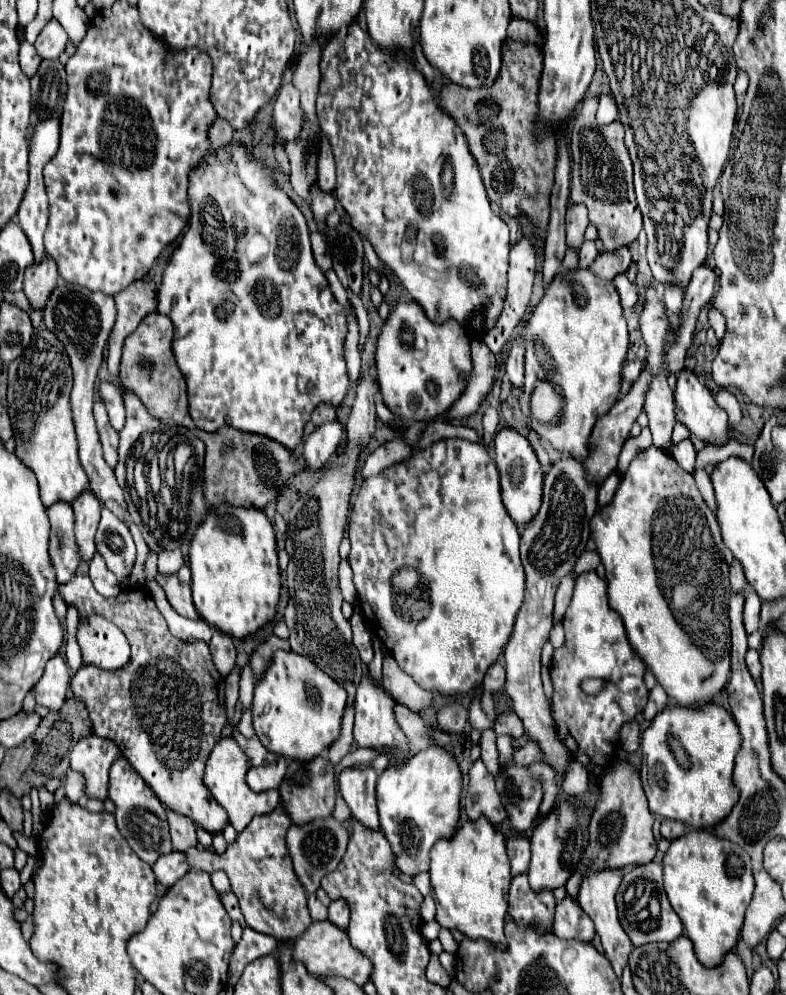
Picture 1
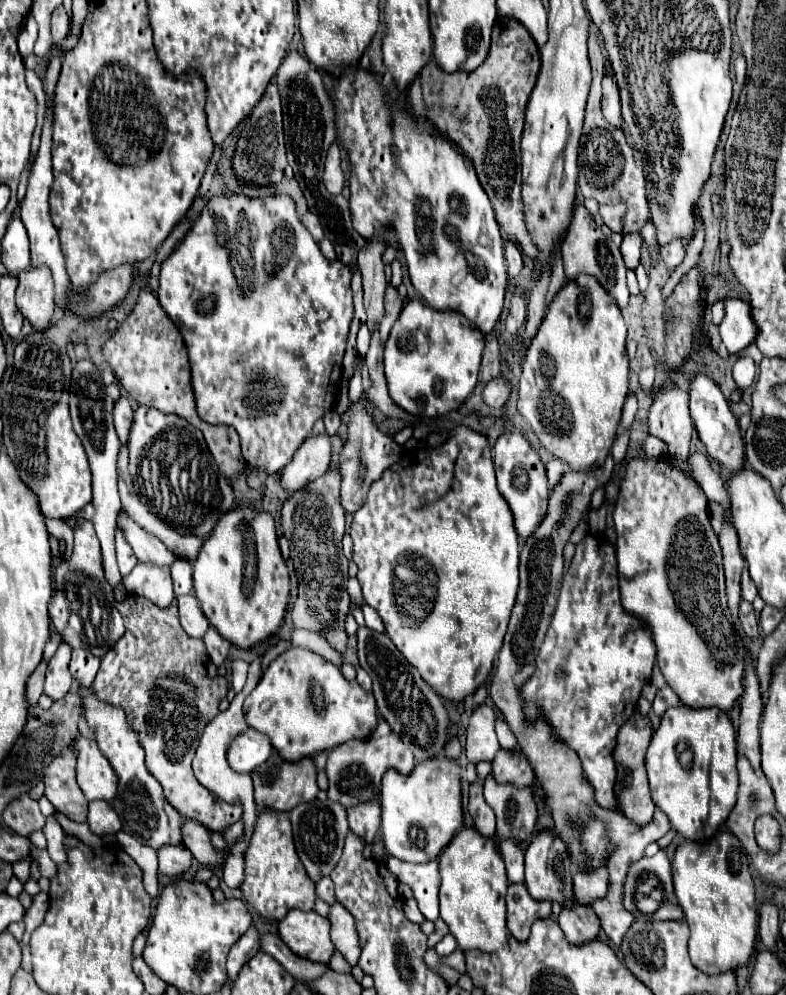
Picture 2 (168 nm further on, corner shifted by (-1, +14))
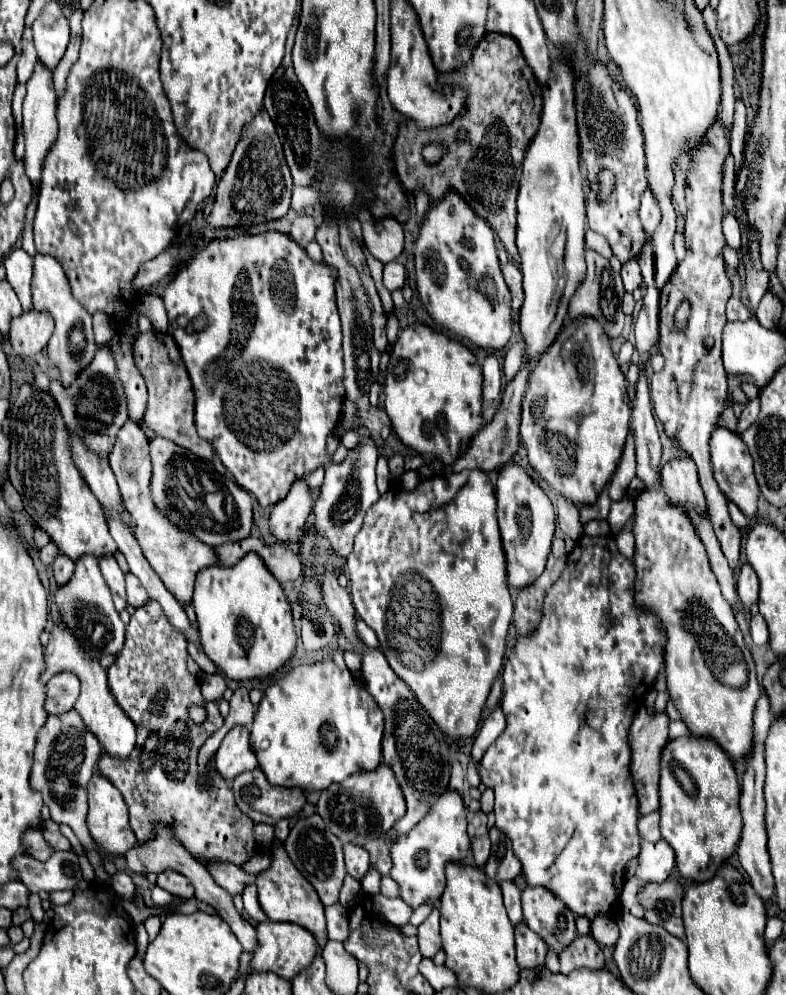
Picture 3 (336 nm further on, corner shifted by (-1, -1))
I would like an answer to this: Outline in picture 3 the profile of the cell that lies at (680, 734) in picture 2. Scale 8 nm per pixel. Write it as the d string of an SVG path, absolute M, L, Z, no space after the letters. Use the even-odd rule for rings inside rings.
M684 736L684 738L670 740L666 744L666 748L662 750L662 756L660 756L660 830L662 830L662 838L674 848L676 866L678 866L678 870L680 870L680 874L684 878L690 878L690 880L696 880L696 882L710 880L710 876L714 876L714 872L720 868L720 864L734 852L736 842L738 842L740 832L742 832L742 816L740 816L738 800L740 800L740 786L738 786L738 780L736 780L736 772L734 772L732 760L730 760L730 756L722 750L722 746L716 740L710 740L708 736L698 736L698 738L696 736Z

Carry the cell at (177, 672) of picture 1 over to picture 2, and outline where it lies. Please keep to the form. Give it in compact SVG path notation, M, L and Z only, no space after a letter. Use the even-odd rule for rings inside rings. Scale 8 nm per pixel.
M130 595L116 607L124 617L126 633L102 657L92 691L98 699L126 709L128 723L138 733L140 745L146 751L146 767L164 787L164 795L170 805L182 817L200 821L208 831L222 833L242 817L242 809L208 793L194 777L190 763L204 727L218 715L218 703L226 697L228 683L212 669L202 639L190 639L182 631L178 623L178 607L160 609L136 595ZM160 651L174 651L174 665L166 665L166 669L162 669L162 677L154 677L154 669L146 667L146 661L142 659L156 659Z

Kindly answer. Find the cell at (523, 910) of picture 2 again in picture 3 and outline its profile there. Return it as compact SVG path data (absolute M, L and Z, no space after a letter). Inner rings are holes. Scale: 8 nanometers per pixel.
M520 922L518 926L514 926L514 934L516 934L516 960L520 968L538 968L544 966L544 958L546 958L546 942L532 932L530 928L526 928L526 922Z

